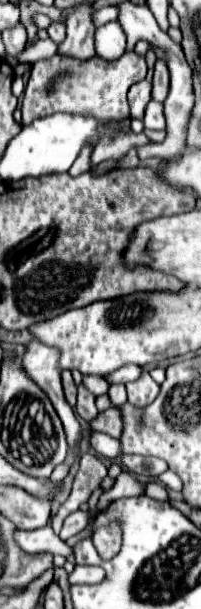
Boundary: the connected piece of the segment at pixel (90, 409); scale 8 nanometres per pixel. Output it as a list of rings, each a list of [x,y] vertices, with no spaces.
[[[81,383],[78,386],[78,400],[76,400],[76,406],[74,406],[76,414],[78,414],[78,416],[82,416],[84,420],[92,420],[92,418],[98,414],[95,400],[96,397],[94,394],[89,392],[84,384]]]

